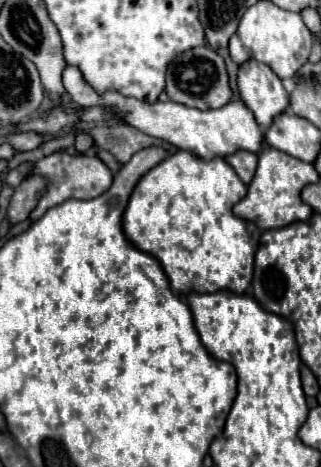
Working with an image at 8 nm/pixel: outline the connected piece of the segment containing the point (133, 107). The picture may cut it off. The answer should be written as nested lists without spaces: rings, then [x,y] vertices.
[[[66,66],[66,70],[62,72],[62,82],[64,82],[66,92],[78,106],[82,106],[82,108],[100,106],[100,108],[114,110],[126,124],[138,128],[140,132],[160,138],[164,142],[170,142],[176,148],[188,150],[200,158],[214,158],[214,156],[226,158],[228,154],[232,154],[236,150],[260,152],[262,142],[264,142],[264,132],[256,124],[252,112],[248,112],[248,108],[244,108],[244,104],[240,104],[240,100],[228,102],[226,106],[222,106],[218,110],[196,110],[196,108],[188,108],[184,104],[176,104],[170,100],[146,102],[146,100],[128,98],[128,96],[118,94],[116,90],[106,90],[106,92],[98,94],[82,78],[82,72],[76,66]]]

